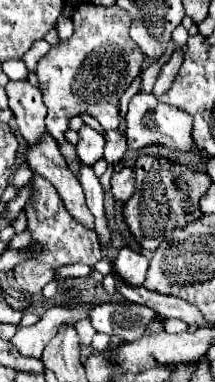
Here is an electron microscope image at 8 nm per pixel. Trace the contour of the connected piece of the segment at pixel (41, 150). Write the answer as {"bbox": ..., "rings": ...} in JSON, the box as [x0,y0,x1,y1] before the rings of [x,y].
{"bbox":[26,134,94,230],"rings":[[[50,134],[42,136],[42,142],[28,148],[26,160],[34,174],[44,176],[54,184],[60,198],[64,200],[66,210],[86,228],[94,230],[94,216],[90,216],[86,208],[86,200],[82,196],[82,186],[78,184],[78,178],[70,168],[66,168],[66,158],[62,156],[56,140]]]}

